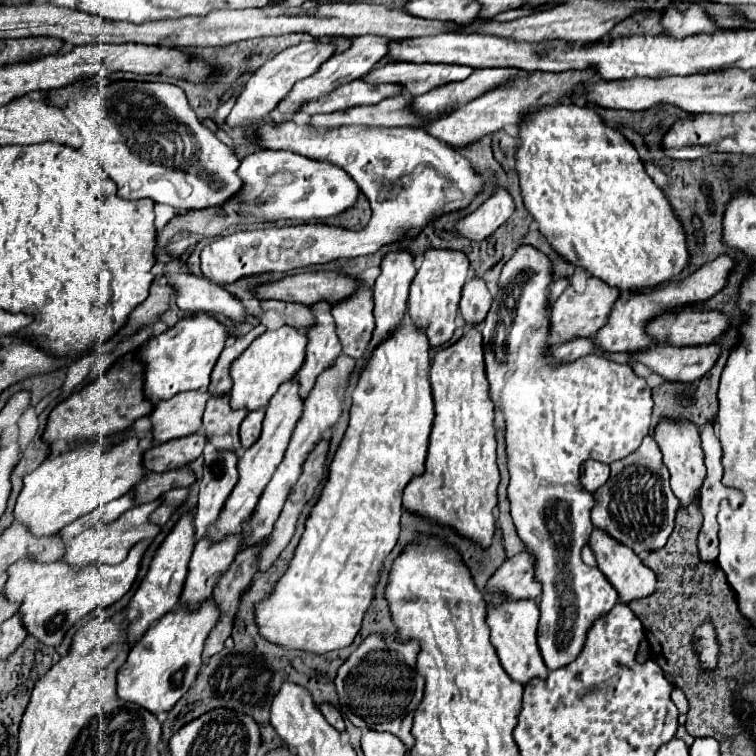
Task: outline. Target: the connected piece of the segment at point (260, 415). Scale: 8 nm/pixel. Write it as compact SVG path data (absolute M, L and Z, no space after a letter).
M264 409L248 413L248 417L242 421L242 425L240 425L242 449L248 449L258 441L260 433L262 433L262 421L264 421Z

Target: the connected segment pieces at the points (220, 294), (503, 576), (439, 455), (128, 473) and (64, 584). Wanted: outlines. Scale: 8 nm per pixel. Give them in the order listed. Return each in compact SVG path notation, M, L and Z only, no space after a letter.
M174 261L174 265L166 265L164 275L168 277L168 281L172 281L176 289L176 305L182 311L202 311L210 315L220 313L232 323L246 321L246 307L242 299L226 291L222 285L194 277L192 273L188 273L186 267L182 269L180 261Z
M526 549L506 559L490 577L484 599L490 601L492 591L500 591L510 599L540 599L542 585L534 575L534 565L536 557Z
M472 323L456 343L434 355L430 383L436 417L424 473L416 475L406 485L404 507L428 519L452 525L458 533L488 547L494 535L492 509L496 507L500 473L496 467L494 405L488 397L482 333L478 331L478 323Z
M126 439L120 445L104 445L98 441L84 443L78 449L46 459L38 469L24 477L24 487L14 509L14 521L26 525L34 537L56 535L78 517L132 491L144 473L138 439Z
M140 541L134 545L128 553L128 557L118 563L118 565L88 565L86 569L74 571L66 563L56 561L56 563L34 563L30 559L24 559L20 563L14 563L8 569L8 581L4 587L4 597L12 603L20 603L18 615L22 617L22 623L34 639L48 647L58 647L66 635L66 631L82 619L86 613L94 611L96 607L108 607L122 599L140 569L142 555L150 541Z

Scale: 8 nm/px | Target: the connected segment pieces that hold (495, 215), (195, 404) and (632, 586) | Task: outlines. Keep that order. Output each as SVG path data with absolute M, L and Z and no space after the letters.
M498 185L496 191L476 211L456 221L456 231L472 241L482 241L494 233L514 213L514 201L510 193Z
M186 391L172 399L158 401L150 413L152 443L160 445L170 439L194 435L202 425L202 413L208 399L208 391Z
M594 527L592 533L590 533L590 539L588 539L588 545L598 561L598 569L602 573L606 573L608 581L614 585L614 589L620 593L620 599L618 601L624 601L624 603L630 603L632 599L638 599L638 597L646 597L650 593L654 593L656 589L656 575L638 559L638 555L634 551L630 551L630 547L626 547L624 543L616 541L614 537L610 537L606 531L602 531L600 527Z

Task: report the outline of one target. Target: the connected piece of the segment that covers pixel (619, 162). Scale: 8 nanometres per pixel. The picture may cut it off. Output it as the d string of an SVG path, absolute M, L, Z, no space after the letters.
M560 103L554 107L542 107L536 109L534 113L526 113L520 121L520 129L518 129L518 149L514 153L516 159L516 173L520 179L520 191L522 191L522 199L524 199L524 207L528 209L528 213L536 219L540 233L548 239L548 243L560 253L564 255L570 263L584 267L586 271L590 271L590 275L602 279L604 283L608 283L610 287L618 287L620 291L626 289L634 289L634 291L642 291L648 287L656 287L668 279L678 277L684 267L688 265L688 249L686 249L686 237L684 237L684 229L680 225L680 221L676 219L664 191L652 181L652 177L646 173L644 163L638 157L636 147L614 127L606 125L604 119L592 109L592 107L580 107L576 103Z

